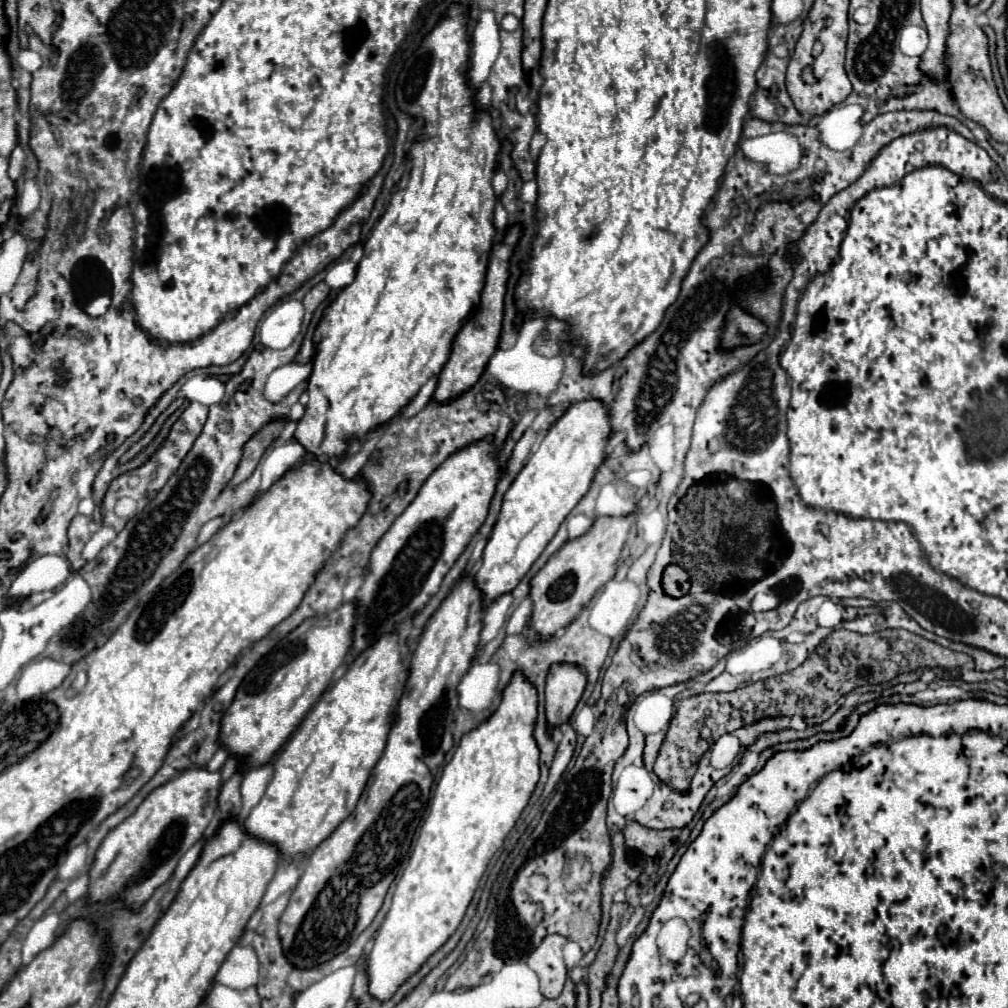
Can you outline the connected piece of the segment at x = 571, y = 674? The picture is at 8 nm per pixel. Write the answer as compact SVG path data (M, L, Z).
M555 663L547 675L545 713L549 727L569 721L587 685L587 675L577 663Z

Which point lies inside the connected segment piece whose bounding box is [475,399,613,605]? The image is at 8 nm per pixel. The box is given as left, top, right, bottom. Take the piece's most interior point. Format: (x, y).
(560, 470)

